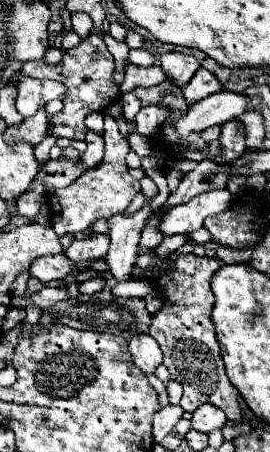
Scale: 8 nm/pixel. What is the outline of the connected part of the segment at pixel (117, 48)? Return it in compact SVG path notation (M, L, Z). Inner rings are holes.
M105 34L103 36L103 40L105 40L105 44L107 44L107 48L109 48L109 52L113 54L113 58L115 58L115 74L113 74L113 80L115 80L115 84L117 86L121 86L123 84L123 74L125 74L125 64L127 64L127 54L129 54L129 46L125 44L125 42L117 42L111 34Z

